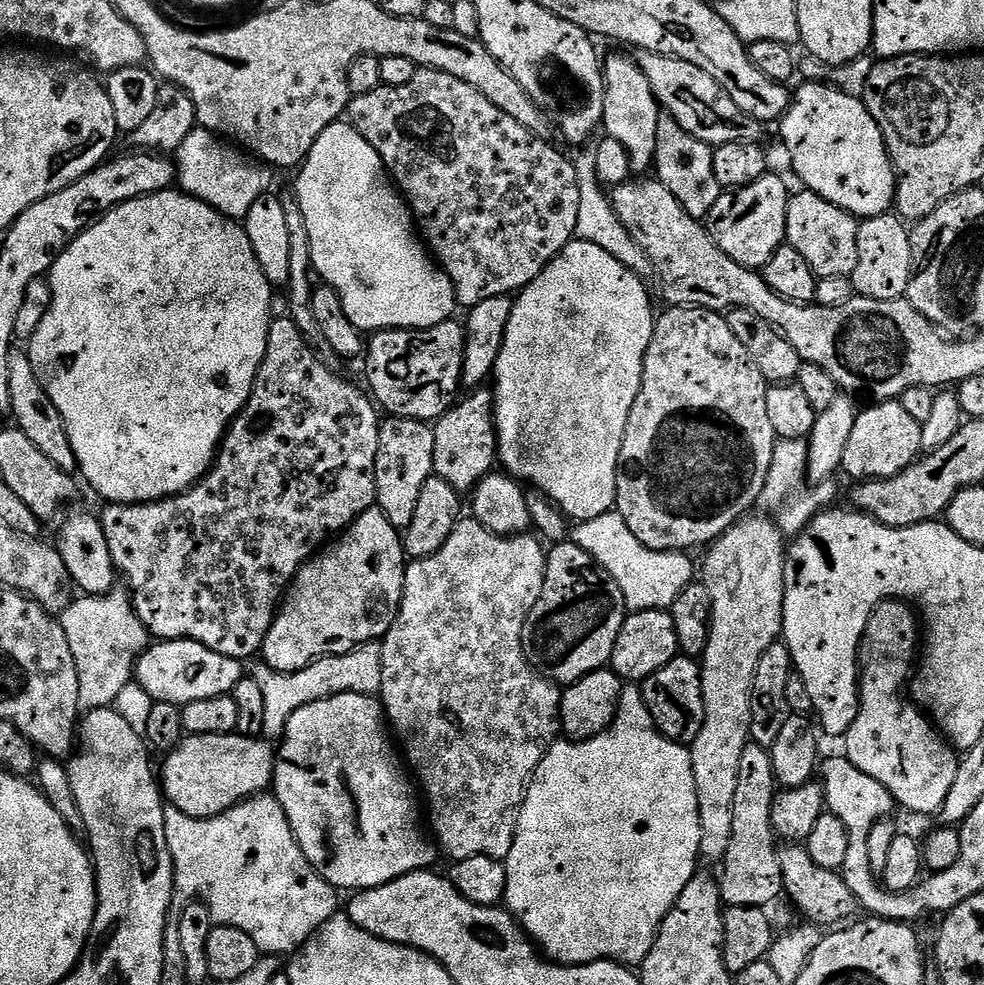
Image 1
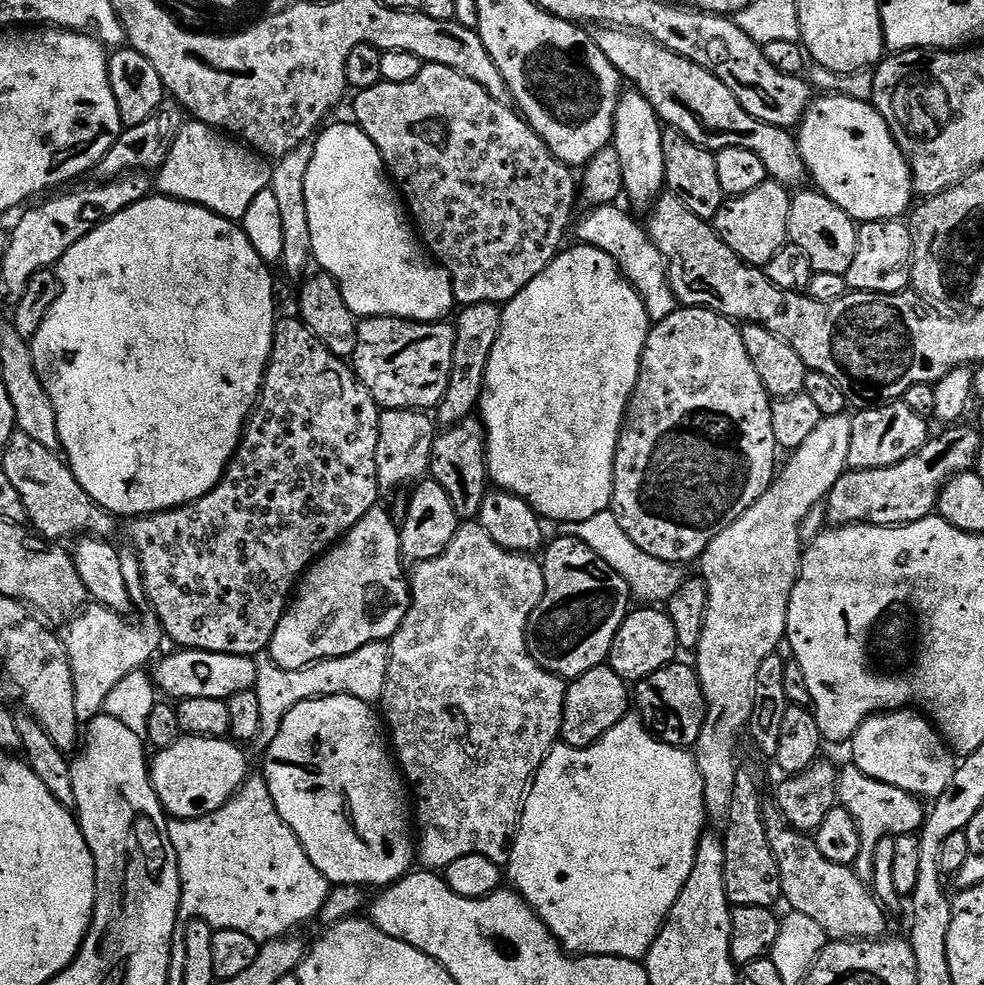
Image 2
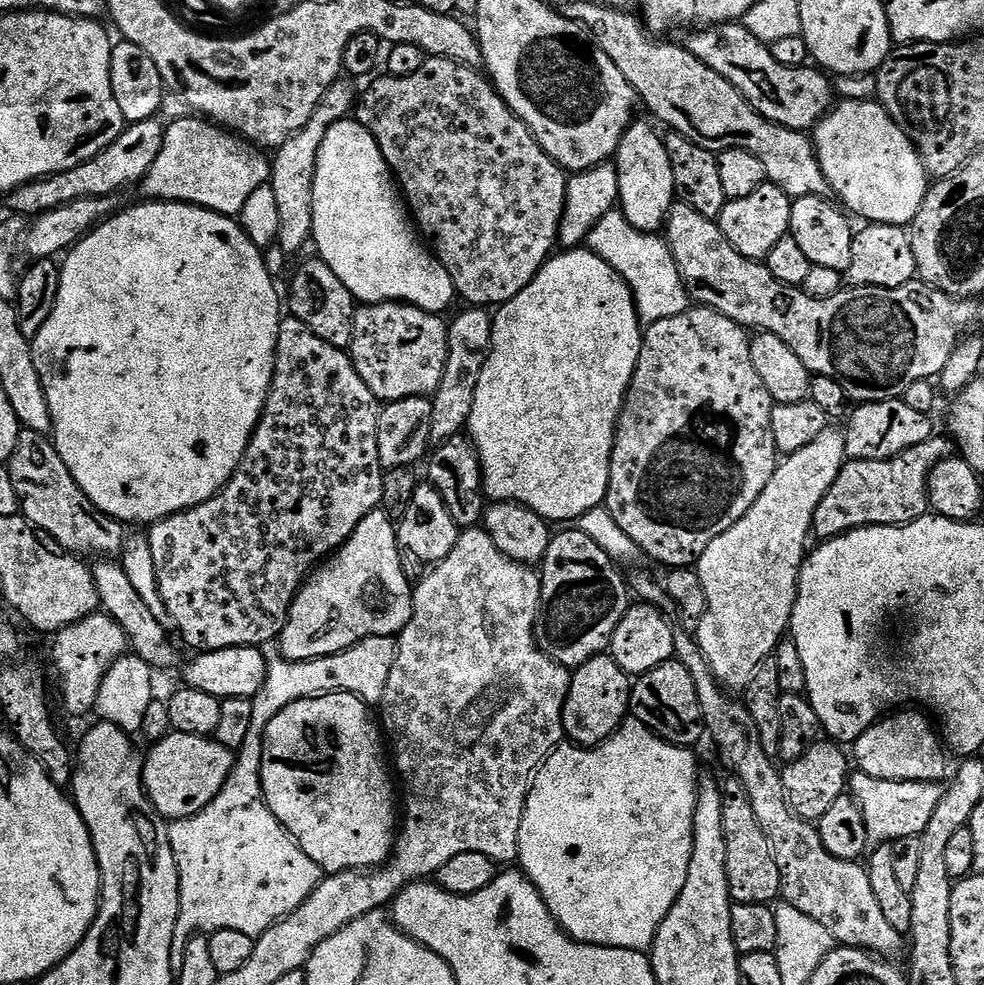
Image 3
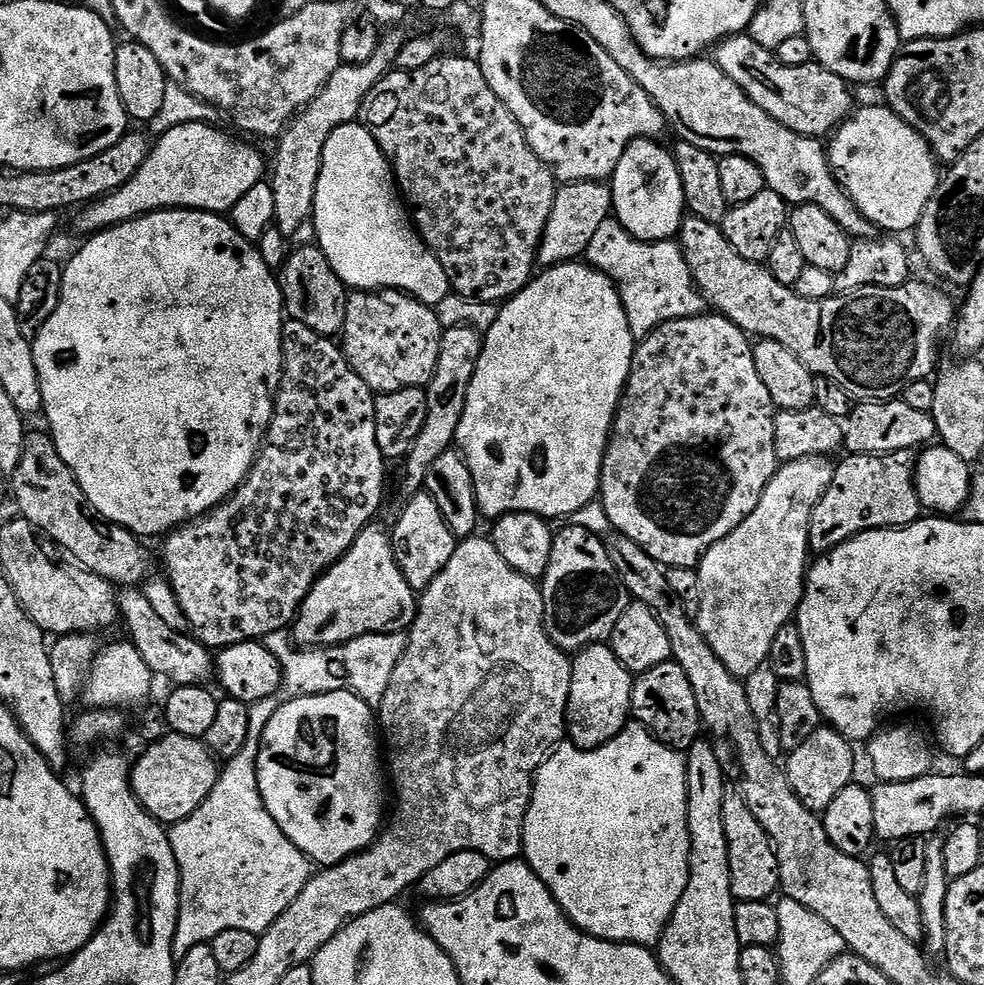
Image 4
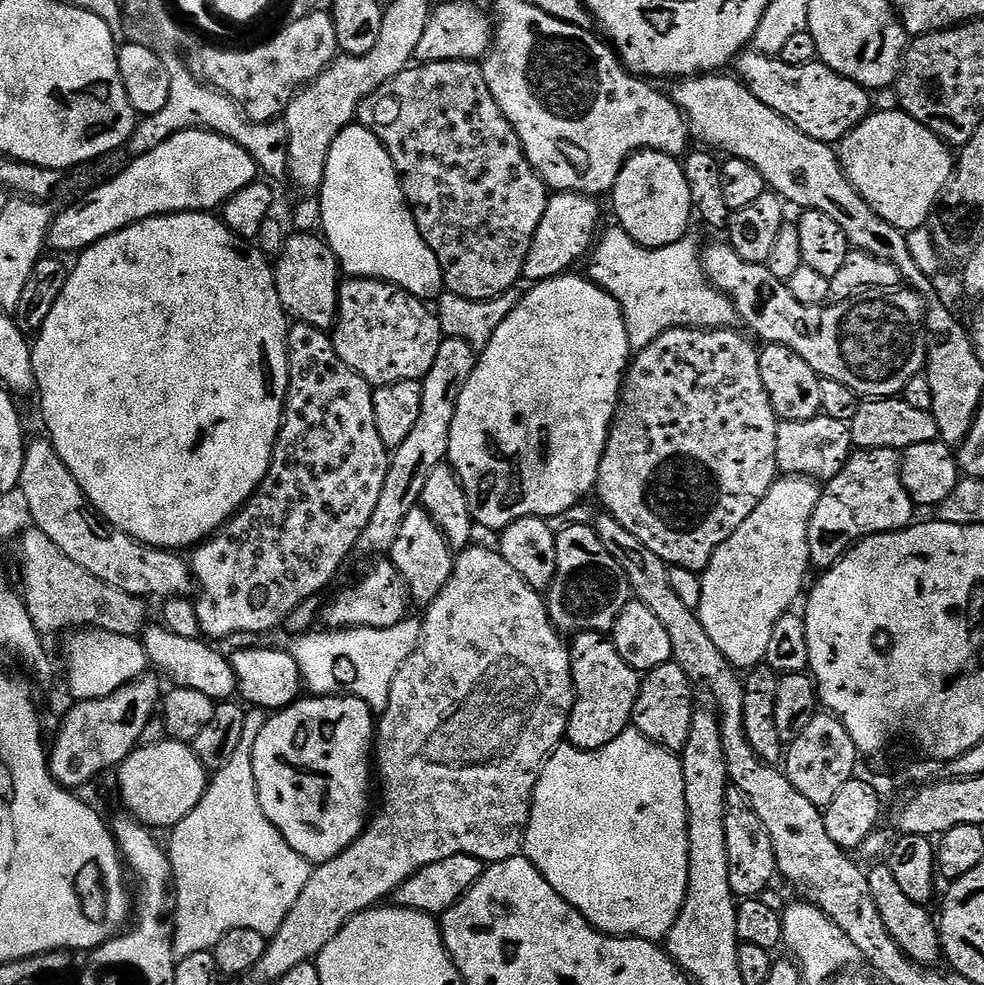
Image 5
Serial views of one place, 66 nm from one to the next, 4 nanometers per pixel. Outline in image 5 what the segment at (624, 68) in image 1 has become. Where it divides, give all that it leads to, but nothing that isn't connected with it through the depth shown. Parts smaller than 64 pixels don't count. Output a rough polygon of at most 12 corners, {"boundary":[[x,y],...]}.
{"boundary":[[633,154],[610,193],[615,223],[643,248],[685,239],[684,165]]}

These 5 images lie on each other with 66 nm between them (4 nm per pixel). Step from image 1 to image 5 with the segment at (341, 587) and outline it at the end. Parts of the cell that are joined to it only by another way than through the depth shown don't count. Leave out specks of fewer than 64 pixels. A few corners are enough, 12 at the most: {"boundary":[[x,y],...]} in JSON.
{"boundary":[[380,558],[322,610],[323,627],[389,628],[409,615],[408,585]]}

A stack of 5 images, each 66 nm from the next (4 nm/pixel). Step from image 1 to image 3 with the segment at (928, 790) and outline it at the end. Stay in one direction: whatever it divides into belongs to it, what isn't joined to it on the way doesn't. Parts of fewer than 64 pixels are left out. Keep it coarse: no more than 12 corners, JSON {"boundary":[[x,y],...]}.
{"boundary":[[885,715],[856,739],[870,778],[943,781],[948,760],[933,721]]}

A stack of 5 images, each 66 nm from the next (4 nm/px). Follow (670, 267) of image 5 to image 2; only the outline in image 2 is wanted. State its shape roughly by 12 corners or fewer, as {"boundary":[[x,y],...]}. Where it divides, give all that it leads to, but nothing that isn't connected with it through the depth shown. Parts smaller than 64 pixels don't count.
{"boundary":[[616,204],[592,208],[575,239],[614,258],[649,321],[676,311],[668,263]]}

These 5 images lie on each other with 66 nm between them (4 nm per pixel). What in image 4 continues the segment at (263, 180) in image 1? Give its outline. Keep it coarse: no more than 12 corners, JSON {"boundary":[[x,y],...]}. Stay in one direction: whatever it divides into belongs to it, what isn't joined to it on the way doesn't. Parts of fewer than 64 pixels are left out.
{"boundary":[[206,124],[153,143],[142,170],[76,224],[165,208],[231,213],[266,156]]}

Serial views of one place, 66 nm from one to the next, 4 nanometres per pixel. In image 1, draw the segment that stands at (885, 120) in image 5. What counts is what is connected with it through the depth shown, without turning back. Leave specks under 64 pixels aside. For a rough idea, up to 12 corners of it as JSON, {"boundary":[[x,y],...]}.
{"boundary":[[804,84],[779,121],[807,191],[883,216],[896,171],[861,97]]}

